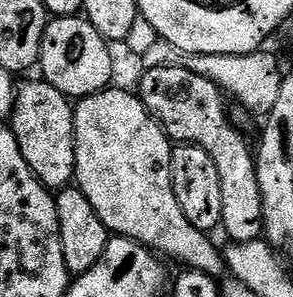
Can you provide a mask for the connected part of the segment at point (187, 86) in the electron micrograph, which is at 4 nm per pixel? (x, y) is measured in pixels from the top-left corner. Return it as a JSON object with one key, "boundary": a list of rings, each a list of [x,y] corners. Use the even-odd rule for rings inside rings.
{"boundary":[[[176,66],[152,68],[142,76],[142,103],[146,105],[146,111],[162,125],[171,143],[199,146],[208,152],[208,156],[212,156],[212,160],[216,160],[216,168],[220,168],[220,188],[224,188],[221,229],[226,230],[229,241],[259,241],[263,237],[264,227],[256,154],[251,143],[249,146],[245,136],[230,123],[223,89],[204,76]]]}

